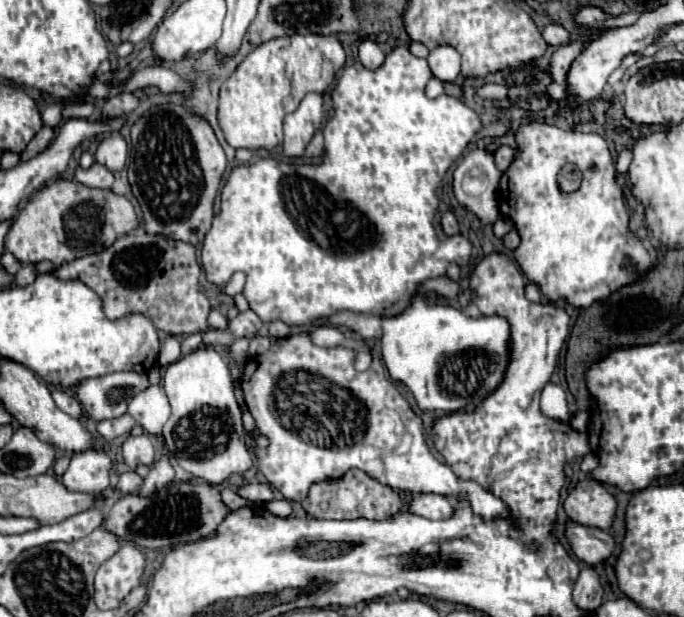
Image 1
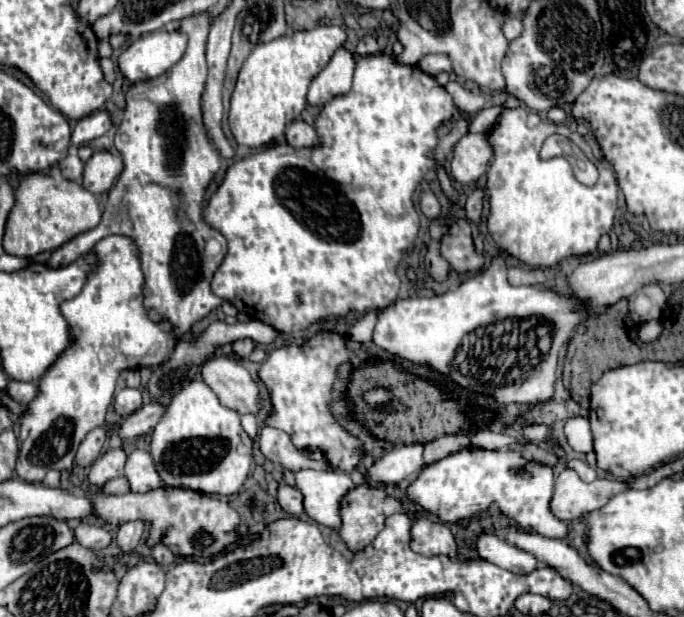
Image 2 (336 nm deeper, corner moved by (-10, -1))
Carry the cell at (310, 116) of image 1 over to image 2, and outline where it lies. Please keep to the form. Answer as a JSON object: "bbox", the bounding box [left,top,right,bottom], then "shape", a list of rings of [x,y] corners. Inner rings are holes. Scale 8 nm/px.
{"bbox":[308,47,356,105],"shape":[[[340,47],[330,63],[312,79],[310,91],[308,91],[308,103],[310,105],[324,105],[336,95],[348,93],[352,85],[352,73],[356,67],[354,53]]]}

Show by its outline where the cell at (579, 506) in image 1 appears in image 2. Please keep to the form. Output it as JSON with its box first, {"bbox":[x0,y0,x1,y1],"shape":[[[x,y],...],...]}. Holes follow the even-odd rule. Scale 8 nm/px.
{"bbox":[550,469,626,521],"shape":[[[564,469],[554,481],[550,511],[560,521],[576,521],[584,513],[600,509],[612,495],[626,489],[624,481],[598,479],[584,483],[574,469]]]}

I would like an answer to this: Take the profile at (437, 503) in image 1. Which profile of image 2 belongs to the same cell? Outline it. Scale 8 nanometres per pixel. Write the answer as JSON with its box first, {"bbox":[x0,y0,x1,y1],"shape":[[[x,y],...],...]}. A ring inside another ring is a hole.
{"bbox":[476,533,538,575],"shape":[[[492,533],[480,535],[476,549],[482,559],[486,559],[510,573],[516,573],[516,575],[528,575],[538,565],[536,557],[532,553],[526,553],[526,551],[518,549],[516,545],[510,545]]]}

